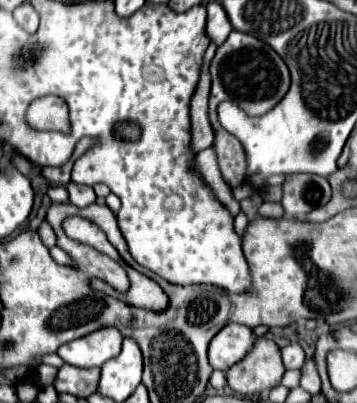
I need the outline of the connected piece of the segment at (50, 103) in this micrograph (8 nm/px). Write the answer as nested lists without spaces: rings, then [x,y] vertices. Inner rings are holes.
[[[42,97],[30,103],[26,111],[26,123],[36,131],[70,131],[68,105],[60,97]]]

